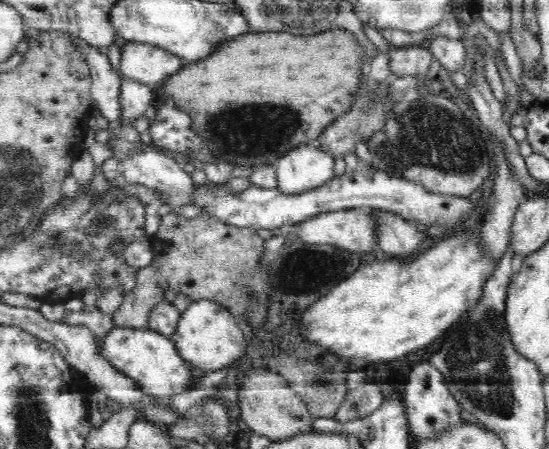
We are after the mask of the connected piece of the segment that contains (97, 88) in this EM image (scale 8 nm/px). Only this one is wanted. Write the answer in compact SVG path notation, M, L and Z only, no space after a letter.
M71 37L73 44L81 50L85 61L89 66L92 77L92 98L95 105L100 109L103 117L106 117L109 124L115 124L121 115L121 73L111 66L107 54L101 54L99 48L89 45L85 40Z

